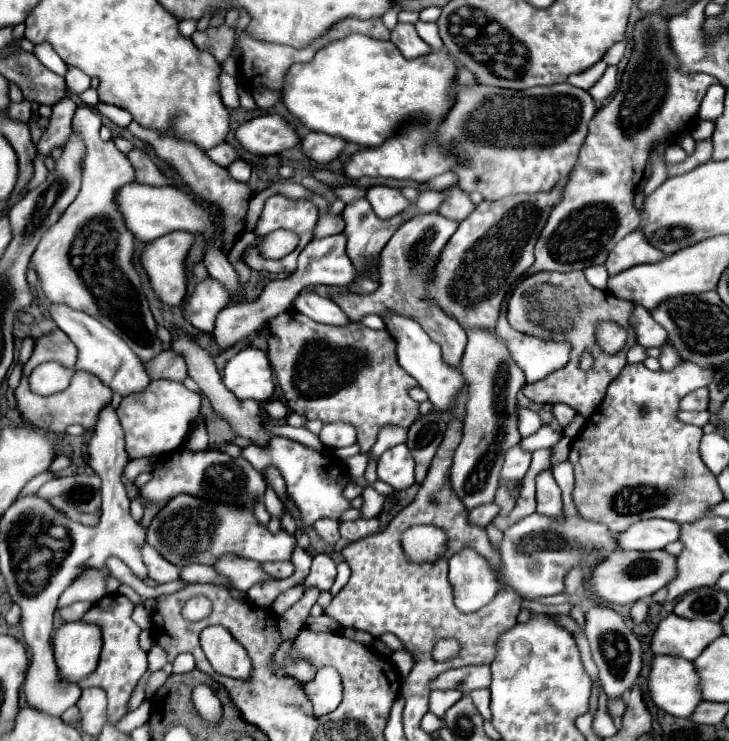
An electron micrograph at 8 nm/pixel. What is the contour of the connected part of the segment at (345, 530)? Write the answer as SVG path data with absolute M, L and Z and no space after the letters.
M360 518L354 522L340 522L340 536L348 542L356 542L360 538L374 534L378 528L380 528L378 518Z

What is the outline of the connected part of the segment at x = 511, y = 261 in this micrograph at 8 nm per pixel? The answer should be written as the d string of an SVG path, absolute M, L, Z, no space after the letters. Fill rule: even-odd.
M566 182L548 192L512 194L496 202L480 202L476 210L460 222L454 236L444 246L436 264L432 300L456 318L462 328L494 328L500 304L512 284L534 264L534 244L552 212L560 202Z

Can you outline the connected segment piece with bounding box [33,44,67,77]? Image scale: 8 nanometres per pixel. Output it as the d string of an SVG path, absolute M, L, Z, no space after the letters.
M40 44L34 48L34 55L52 72L64 77L67 67L49 44Z

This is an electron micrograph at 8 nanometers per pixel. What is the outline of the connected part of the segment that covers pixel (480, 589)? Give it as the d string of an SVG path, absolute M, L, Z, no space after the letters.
M566 460L558 464L552 470L554 478L562 493L564 504L564 524L558 524L556 520L548 516L526 516L520 522L512 524L500 542L500 566L488 564L474 548L464 546L460 552L456 552L450 558L450 574L448 580L454 590L454 604L462 612L476 612L478 608L484 608L492 602L492 598L502 592L504 588L516 590L524 600L538 600L544 596L560 594L564 590L564 576L566 572L576 566L594 566L600 560L604 560L608 554L616 550L614 534L596 522L584 520L572 500L574 488L574 470L572 464Z

